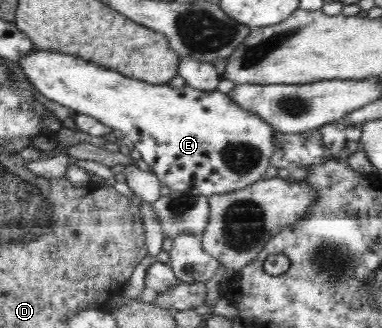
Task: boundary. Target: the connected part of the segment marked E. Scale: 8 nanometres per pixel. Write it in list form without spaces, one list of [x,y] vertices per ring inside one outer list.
[[[36,50],[22,59],[19,67],[29,84],[48,100],[67,106],[76,113],[93,116],[102,124],[120,130],[125,141],[132,141],[144,162],[152,166],[160,184],[176,192],[192,190],[196,196],[210,196],[242,190],[257,183],[272,166],[273,152],[276,151],[276,130],[257,113],[242,108],[222,91],[204,91],[188,84],[184,88],[172,88],[167,83],[150,84],[56,51]]]

